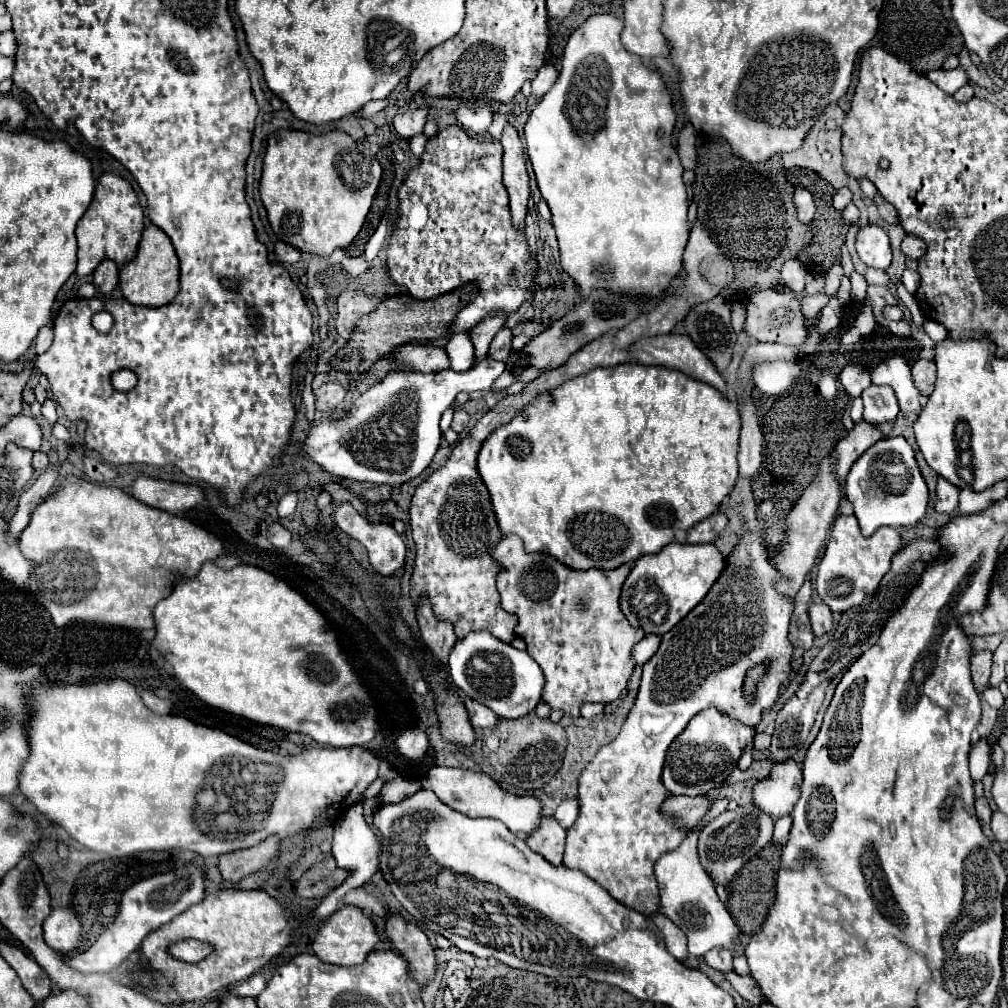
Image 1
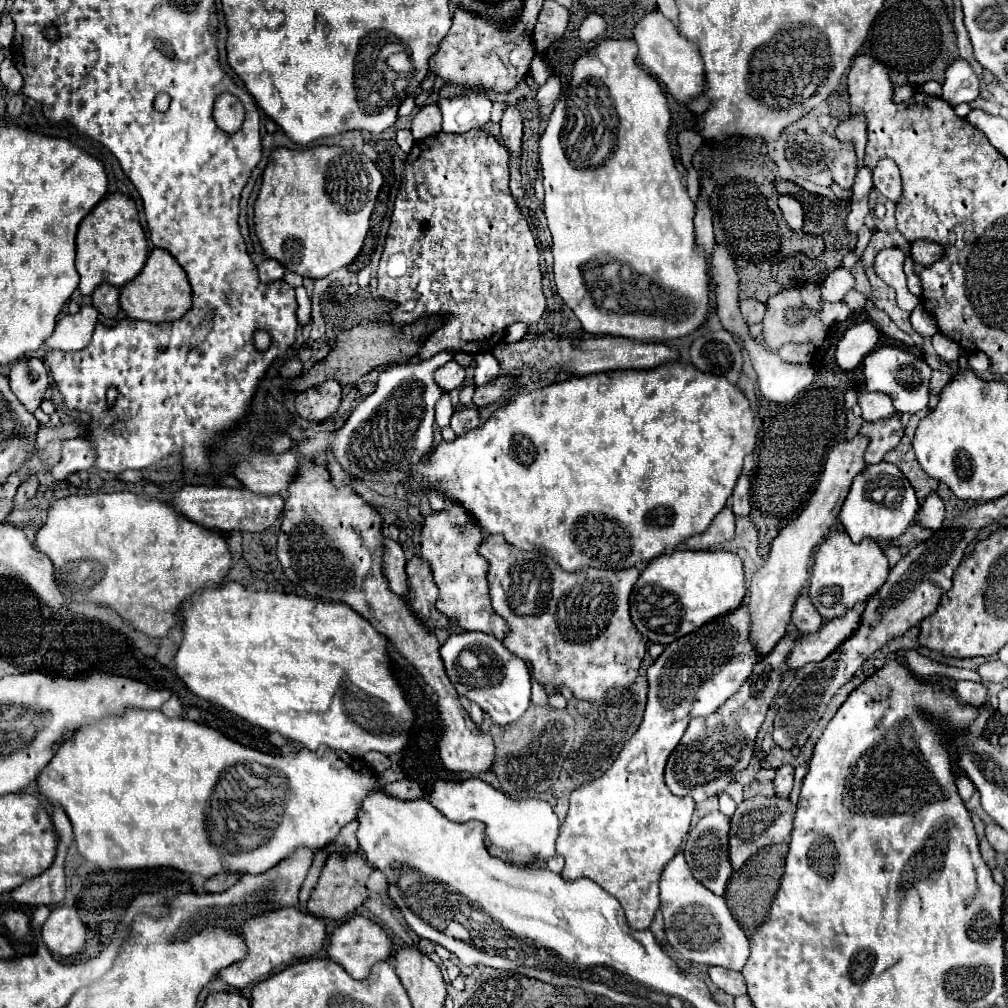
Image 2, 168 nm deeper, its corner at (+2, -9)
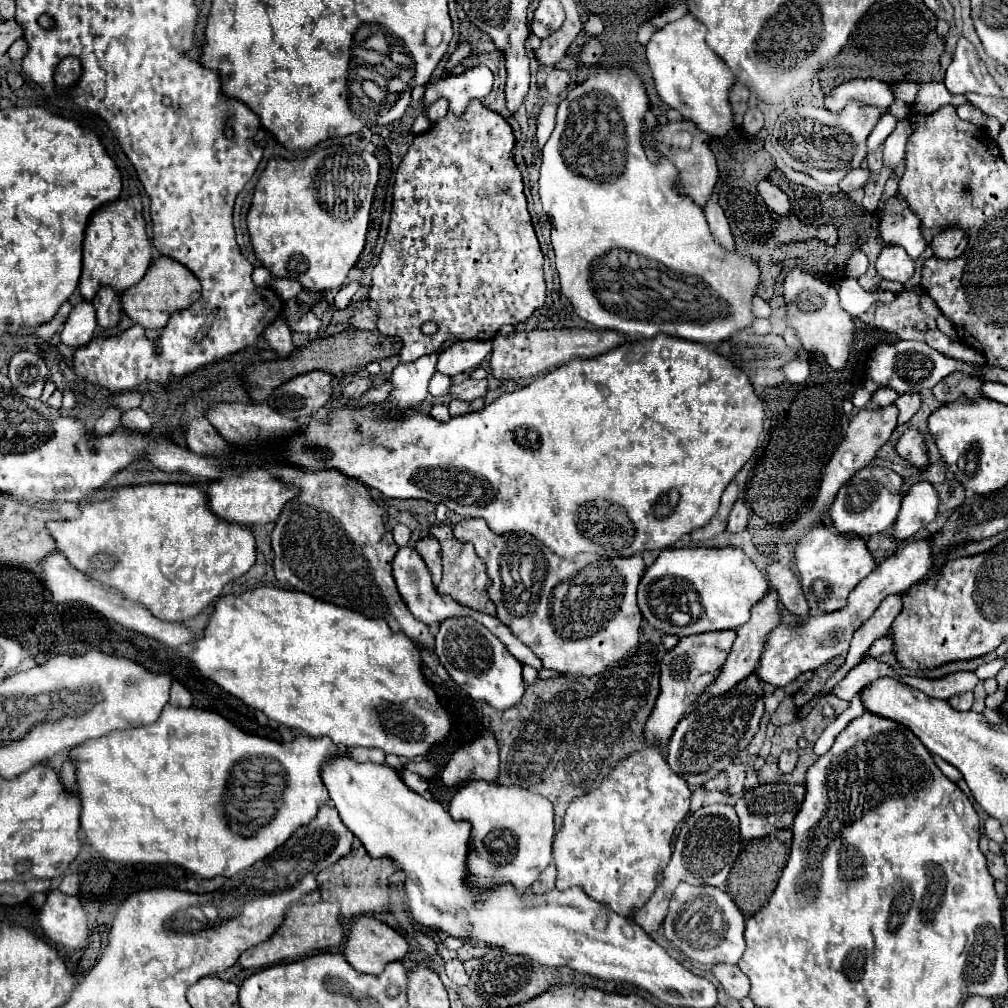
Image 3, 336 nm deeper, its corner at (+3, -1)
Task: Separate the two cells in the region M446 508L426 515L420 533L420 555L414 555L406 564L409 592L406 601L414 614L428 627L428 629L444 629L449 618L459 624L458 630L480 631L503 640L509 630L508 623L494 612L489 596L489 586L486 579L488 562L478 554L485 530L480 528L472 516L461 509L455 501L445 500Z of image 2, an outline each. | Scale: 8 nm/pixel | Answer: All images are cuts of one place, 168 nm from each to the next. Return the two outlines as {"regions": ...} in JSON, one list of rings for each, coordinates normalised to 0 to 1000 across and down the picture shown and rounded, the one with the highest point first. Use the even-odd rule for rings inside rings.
{"regions":[[[[442,495],[441,498],[442,504],[440,506],[438,508],[431,507],[427,511],[423,511],[417,529],[417,552],[427,560],[430,573],[432,573],[436,584],[432,601],[436,607],[453,616],[454,625],[481,627],[493,635],[499,635],[505,625],[504,618],[492,609],[487,601],[485,581],[482,574],[485,562],[482,555],[474,550],[474,544],[480,534],[481,526],[476,524],[468,512],[457,505],[451,497]]],[[[411,551],[403,560],[403,568],[406,574],[403,596],[407,604],[425,624],[442,623],[445,613],[436,607],[432,601],[436,584],[427,560],[417,551]]]]}

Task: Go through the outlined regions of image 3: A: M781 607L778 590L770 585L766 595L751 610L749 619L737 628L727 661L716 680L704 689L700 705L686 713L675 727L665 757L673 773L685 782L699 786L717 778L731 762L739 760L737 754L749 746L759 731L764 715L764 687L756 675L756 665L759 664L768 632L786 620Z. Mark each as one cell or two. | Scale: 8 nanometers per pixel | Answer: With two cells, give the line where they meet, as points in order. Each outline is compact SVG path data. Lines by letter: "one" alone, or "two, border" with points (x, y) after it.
A: two, border (755, 671), (729, 690), (714, 695), (700, 703)

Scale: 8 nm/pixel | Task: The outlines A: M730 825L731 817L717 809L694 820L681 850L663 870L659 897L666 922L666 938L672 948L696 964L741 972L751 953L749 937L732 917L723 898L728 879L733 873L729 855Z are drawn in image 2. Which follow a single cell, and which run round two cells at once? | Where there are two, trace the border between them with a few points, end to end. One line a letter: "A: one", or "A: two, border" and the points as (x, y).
A: two, border (681, 849), (693, 877), (712, 892), (722, 896)

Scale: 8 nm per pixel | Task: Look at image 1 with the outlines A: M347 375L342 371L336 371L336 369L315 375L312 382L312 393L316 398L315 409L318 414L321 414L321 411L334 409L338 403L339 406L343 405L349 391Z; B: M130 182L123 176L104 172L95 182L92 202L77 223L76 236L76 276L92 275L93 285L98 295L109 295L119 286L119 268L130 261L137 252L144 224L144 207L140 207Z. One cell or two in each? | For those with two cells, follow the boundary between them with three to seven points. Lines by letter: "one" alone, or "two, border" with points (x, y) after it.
A: one
B: two, border (118, 268), (110, 258), (104, 258), (93, 269), (92, 273)

